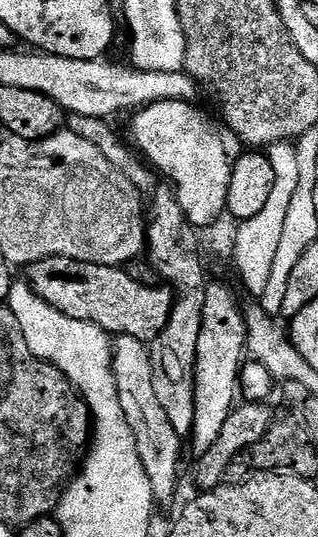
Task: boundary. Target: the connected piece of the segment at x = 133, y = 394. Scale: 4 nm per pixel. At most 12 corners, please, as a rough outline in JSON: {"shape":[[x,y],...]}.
{"shape":[[112,342],[118,401],[157,502],[172,501],[180,445],[154,396],[151,348]]}

